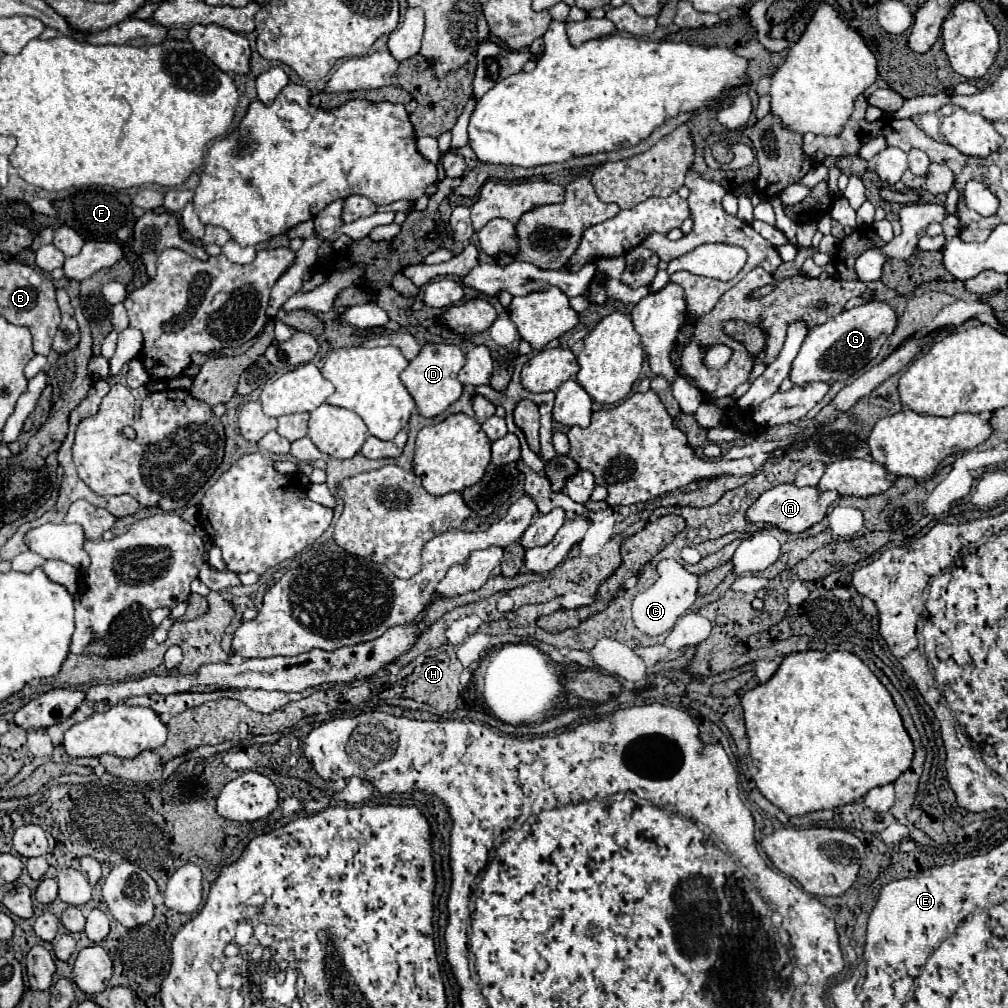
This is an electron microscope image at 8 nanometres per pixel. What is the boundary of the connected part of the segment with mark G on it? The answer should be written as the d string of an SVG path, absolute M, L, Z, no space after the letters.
M870 300L864 302L852 310L844 310L838 316L830 318L828 322L814 326L808 334L808 340L804 340L792 372L790 380L796 386L804 386L808 382L836 382L836 380L848 380L854 372L862 370L870 360L874 360L882 348L882 344L892 336L896 330L898 316L892 310L892 306L884 300Z

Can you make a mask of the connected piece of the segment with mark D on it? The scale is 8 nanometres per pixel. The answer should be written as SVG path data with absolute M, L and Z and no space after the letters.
M426 344L408 368L400 374L406 390L412 394L418 412L424 418L434 418L442 414L450 404L454 404L462 396L462 384L458 380L458 372L464 366L464 354L454 344Z

